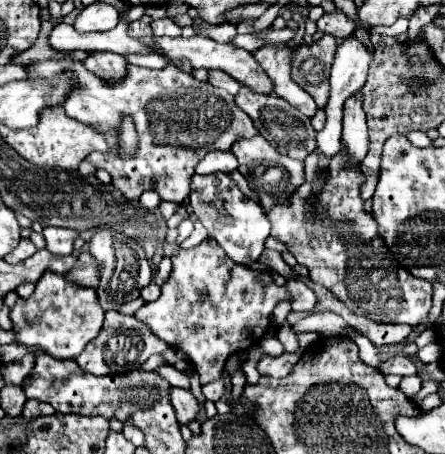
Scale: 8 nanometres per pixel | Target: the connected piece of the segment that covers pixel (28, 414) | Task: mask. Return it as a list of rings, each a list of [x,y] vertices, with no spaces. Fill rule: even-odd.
[[[30,399],[30,401],[26,401],[26,409],[22,411],[22,417],[30,421],[30,419],[36,419],[36,417],[42,417],[42,415],[52,415],[52,413],[54,413],[52,405],[38,403],[38,401]]]

